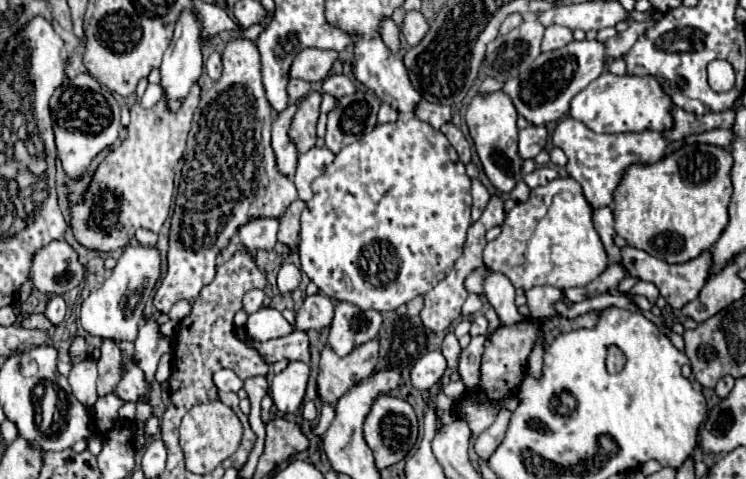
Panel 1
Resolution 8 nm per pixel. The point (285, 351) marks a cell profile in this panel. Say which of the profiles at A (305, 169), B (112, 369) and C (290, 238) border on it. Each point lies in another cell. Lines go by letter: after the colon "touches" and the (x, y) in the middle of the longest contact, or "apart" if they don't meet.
A: apart
B: apart
C: apart

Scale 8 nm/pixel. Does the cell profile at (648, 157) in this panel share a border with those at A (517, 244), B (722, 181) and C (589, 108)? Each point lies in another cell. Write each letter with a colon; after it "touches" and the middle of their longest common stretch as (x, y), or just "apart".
A: touches (581, 190)
B: touches (627, 170)
C: touches (612, 133)

